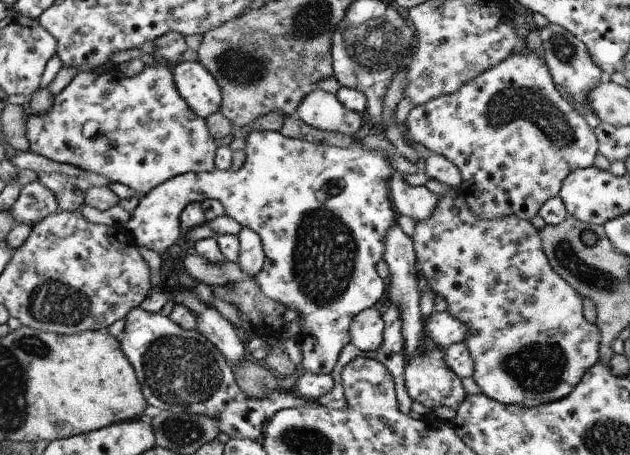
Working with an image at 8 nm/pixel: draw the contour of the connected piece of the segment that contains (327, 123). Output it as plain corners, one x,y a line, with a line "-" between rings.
319,89
311,92
298,107
295,116
306,125
354,138
364,125
364,115
346,109
336,96

